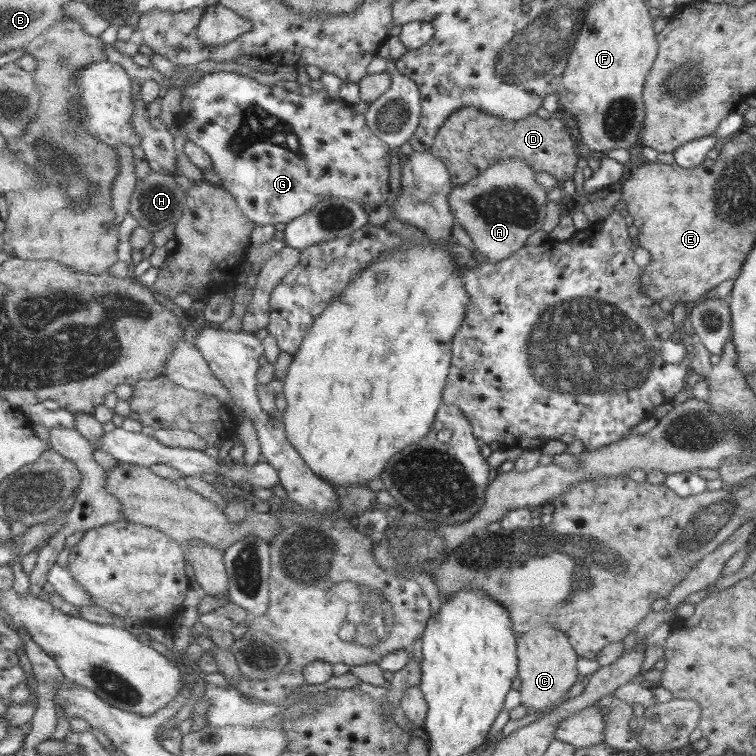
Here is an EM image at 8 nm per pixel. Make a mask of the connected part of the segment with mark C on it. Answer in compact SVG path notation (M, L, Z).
M532 626L516 637L517 678L520 680L519 702L527 712L538 712L549 708L561 700L569 687L581 679L576 671L575 661L578 656L574 653L569 639L557 628L552 626Z

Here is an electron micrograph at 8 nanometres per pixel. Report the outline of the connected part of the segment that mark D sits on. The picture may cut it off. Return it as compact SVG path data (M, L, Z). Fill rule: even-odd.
M464 106L457 109L451 117L445 121L445 124L438 130L436 142L433 144L434 155L440 158L451 173L454 187L467 184L473 178L483 173L492 164L503 160L504 158L520 158L527 166L530 166L534 172L547 172L555 180L563 183L573 176L577 156L575 155L574 144L569 139L569 133L565 131L563 119L559 114L552 115L547 119L540 118L533 114L512 121L509 119L500 119L496 115L490 115L484 111L477 110L476 107Z

